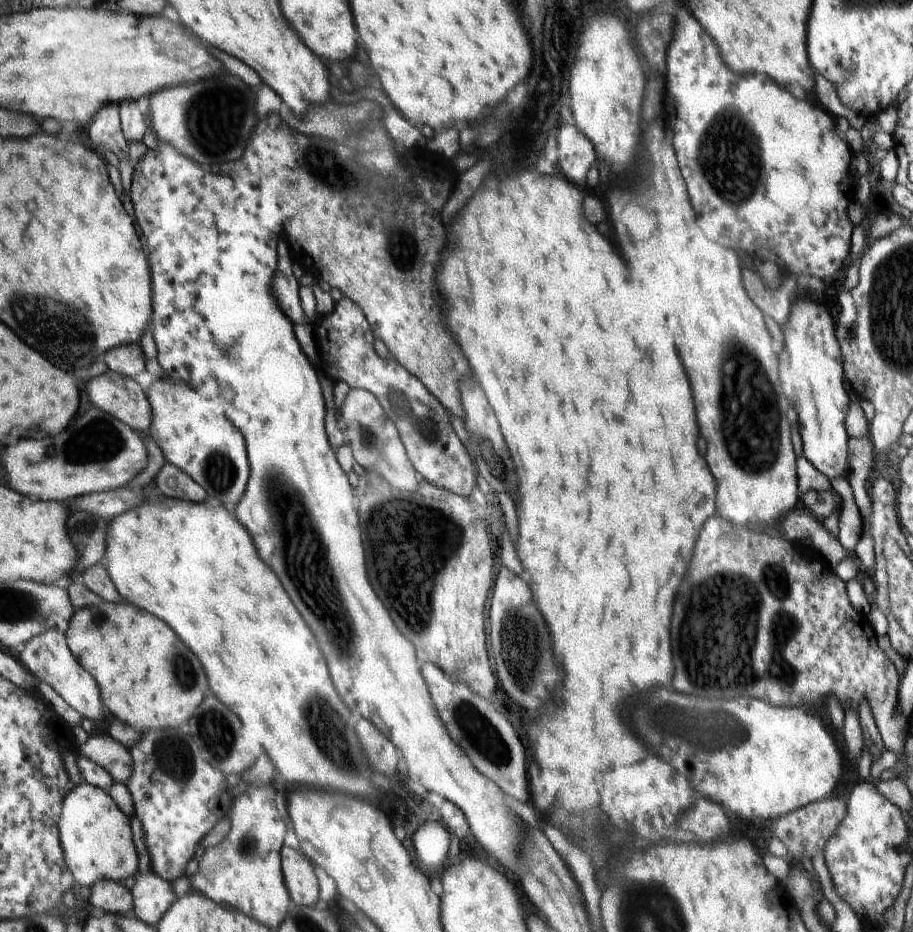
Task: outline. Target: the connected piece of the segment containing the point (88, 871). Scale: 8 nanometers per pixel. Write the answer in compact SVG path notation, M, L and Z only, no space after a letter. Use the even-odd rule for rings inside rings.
M84 783L77 784L64 800L61 820L59 822L61 846L65 850L65 860L69 869L78 878L78 884L92 887L101 880L113 880L124 883L125 880L138 873L139 860L136 846L132 842L132 828L128 826L128 818L118 810L112 798L97 786Z

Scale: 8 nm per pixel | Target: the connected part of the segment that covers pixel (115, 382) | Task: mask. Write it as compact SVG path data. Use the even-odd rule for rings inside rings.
M108 370L90 378L86 390L94 407L124 421L136 432L148 434L152 424L152 408L147 395L134 378Z

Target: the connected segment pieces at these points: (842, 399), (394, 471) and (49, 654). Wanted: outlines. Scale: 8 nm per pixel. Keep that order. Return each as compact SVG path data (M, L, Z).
M798 298L792 302L790 318L784 326L780 326L784 342L775 344L776 356L778 356L778 379L783 386L784 396L791 403L798 416L800 424L800 436L802 440L803 455L818 472L830 479L848 474L848 432L846 432L845 418L848 414L849 395L844 388L844 371L842 350L835 333L834 317L828 314L824 306L802 302Z
M347 389L342 406L337 409L337 426L342 430L346 443L352 449L354 462L366 472L378 473L390 486L404 492L416 492L424 484L423 478L412 466L400 440L394 422L386 416L376 396L364 389Z
M52 628L50 632L44 632L40 636L34 636L29 640L21 652L20 658L31 674L40 681L48 683L71 708L76 712L80 712L83 718L97 721L102 718L102 703L101 690L97 681L78 664L78 661L68 648L65 635L60 630Z

